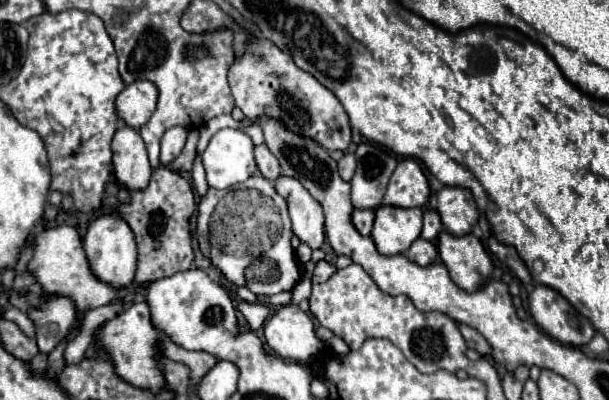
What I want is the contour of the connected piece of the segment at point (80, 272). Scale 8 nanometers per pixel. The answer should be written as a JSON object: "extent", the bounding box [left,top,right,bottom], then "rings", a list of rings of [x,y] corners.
{"extent":[26,226,116,314],"rings":[[[72,226],[46,228],[42,232],[32,234],[30,242],[34,246],[34,254],[32,254],[30,262],[26,264],[26,270],[40,284],[42,294],[46,298],[48,296],[68,296],[68,298],[72,298],[78,314],[86,314],[88,310],[104,306],[110,300],[114,300],[116,290],[92,276],[76,228],[72,228]]]}

